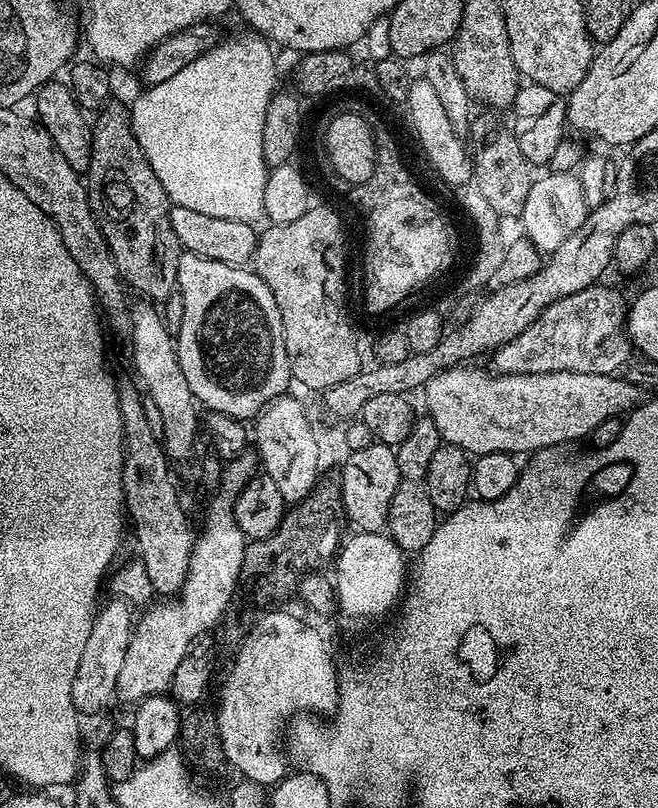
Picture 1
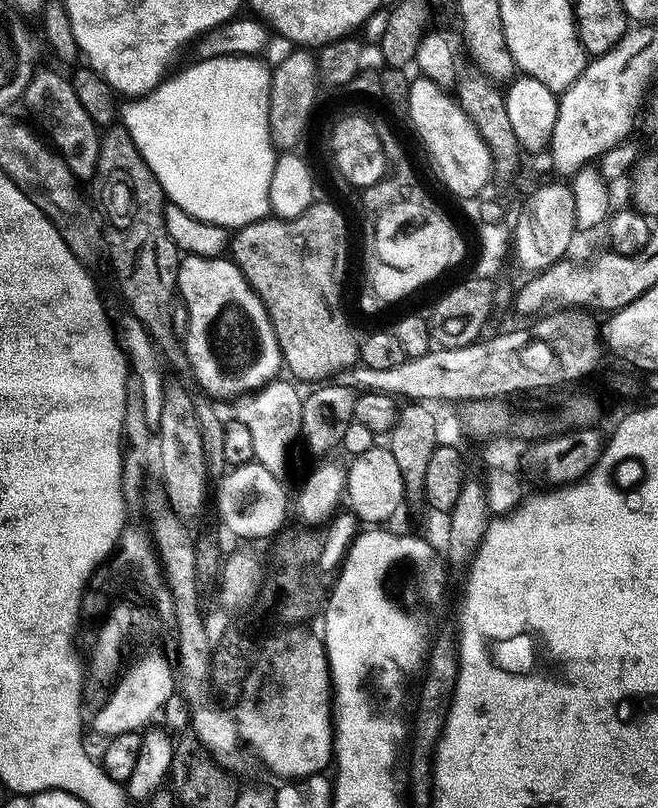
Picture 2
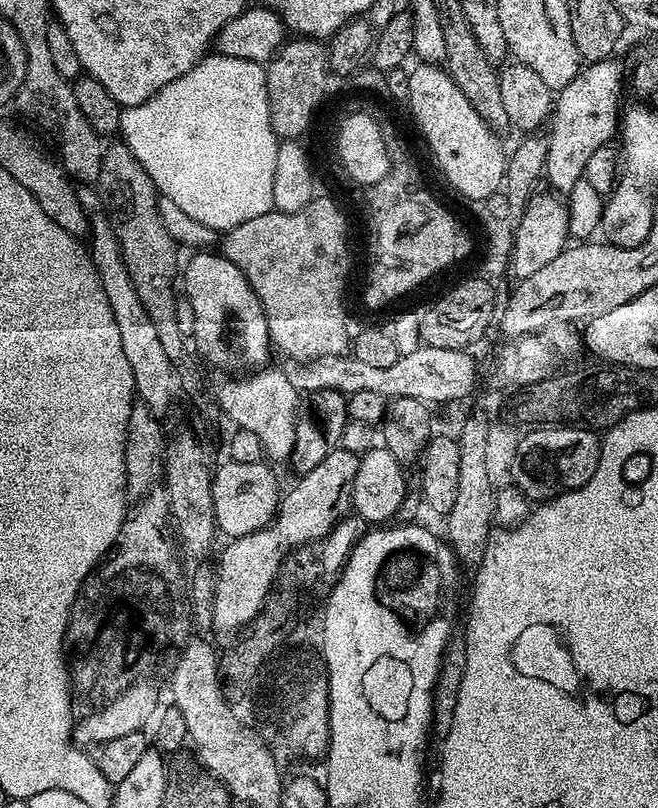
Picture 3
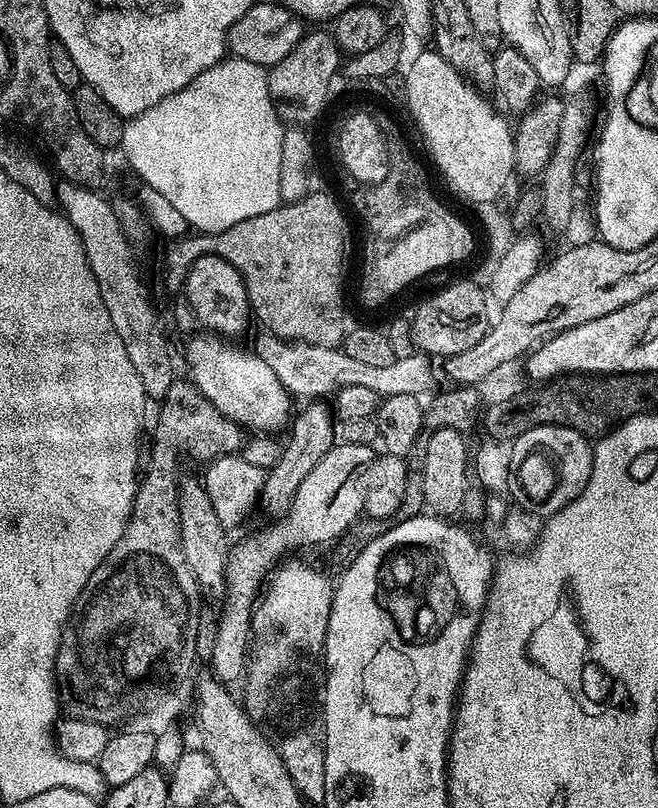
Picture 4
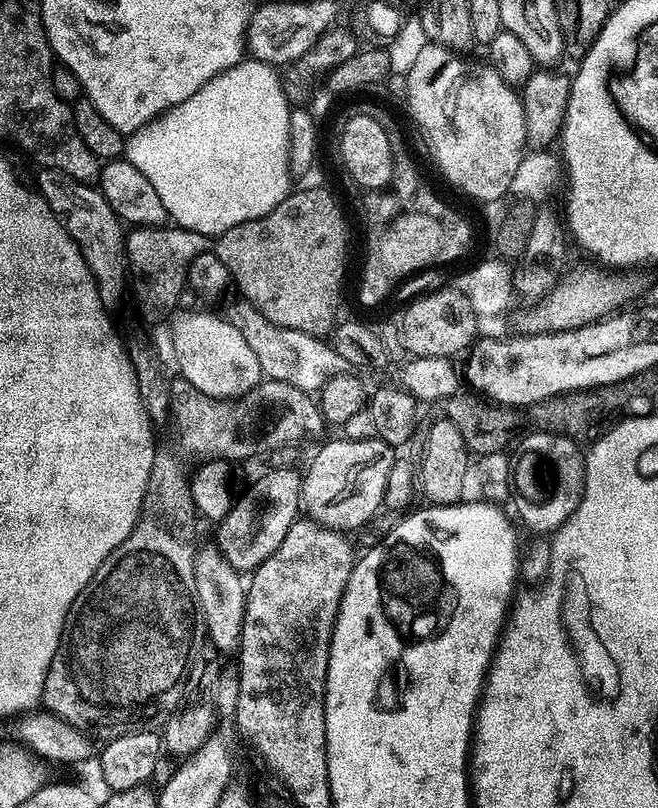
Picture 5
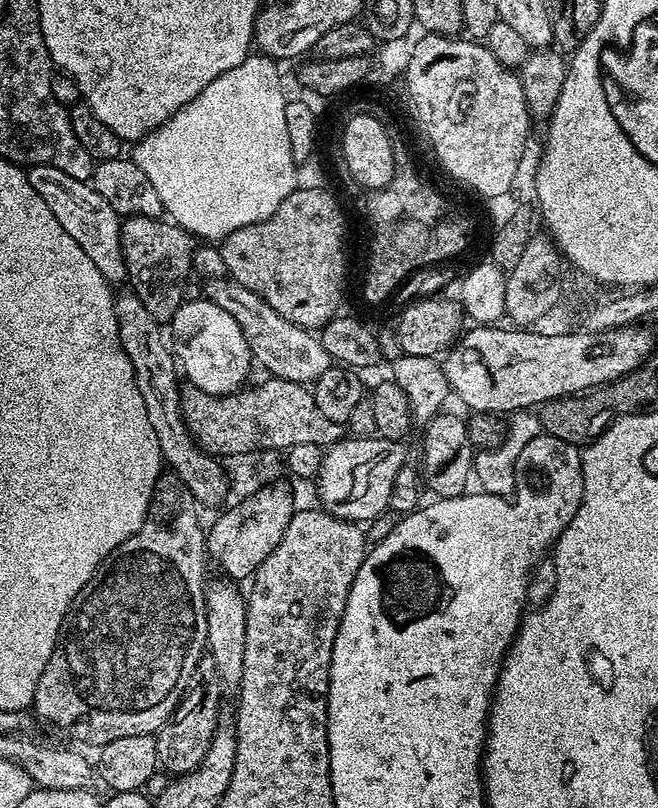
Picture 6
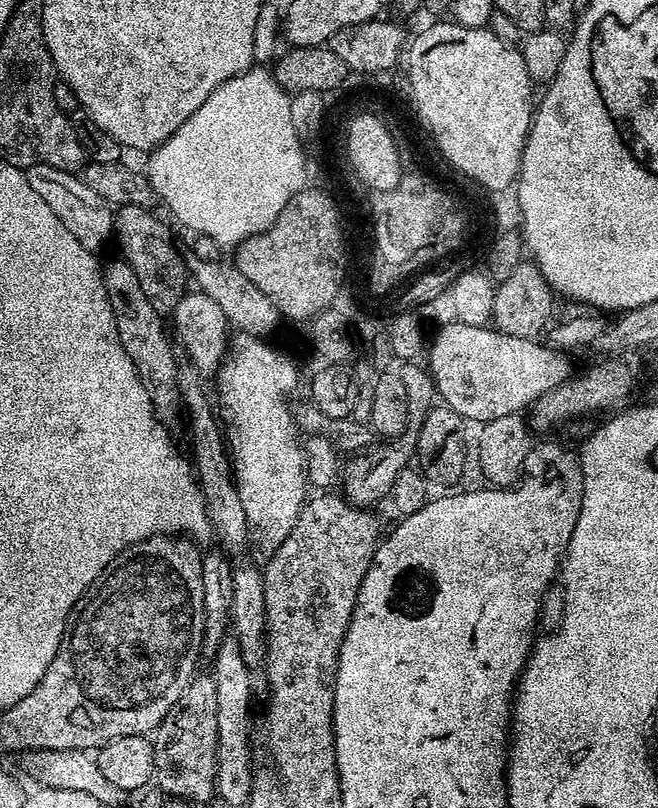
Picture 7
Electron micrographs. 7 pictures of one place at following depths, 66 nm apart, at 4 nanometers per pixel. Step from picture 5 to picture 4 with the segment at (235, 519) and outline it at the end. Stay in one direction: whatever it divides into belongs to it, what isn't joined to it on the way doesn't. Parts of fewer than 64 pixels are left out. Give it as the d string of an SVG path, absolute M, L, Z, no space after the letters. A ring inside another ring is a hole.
M310 400L305 404L307 405L304 410L300 411L297 416L295 413L291 421L290 427L292 426L292 428L288 440L285 441L282 458L265 473L263 489L258 502L266 513L272 515L272 518L279 517L288 511L292 498L297 493L303 479L314 470L314 466L336 442L334 417L329 405L320 400Z

